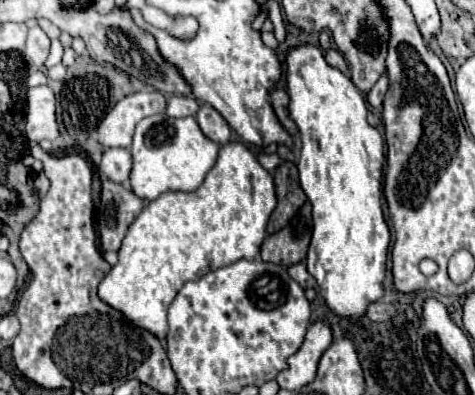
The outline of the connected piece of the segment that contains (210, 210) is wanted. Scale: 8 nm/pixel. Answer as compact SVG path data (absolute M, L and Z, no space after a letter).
M227 143L221 147L215 167L207 173L203 185L193 193L169 191L151 201L129 227L123 247L119 249L119 263L111 267L99 283L99 299L121 311L137 327L165 339L167 335L167 309L179 289L201 275L219 267L231 265L239 259L255 259L267 233L269 215L275 209L273 177L259 165L257 157L243 143Z

